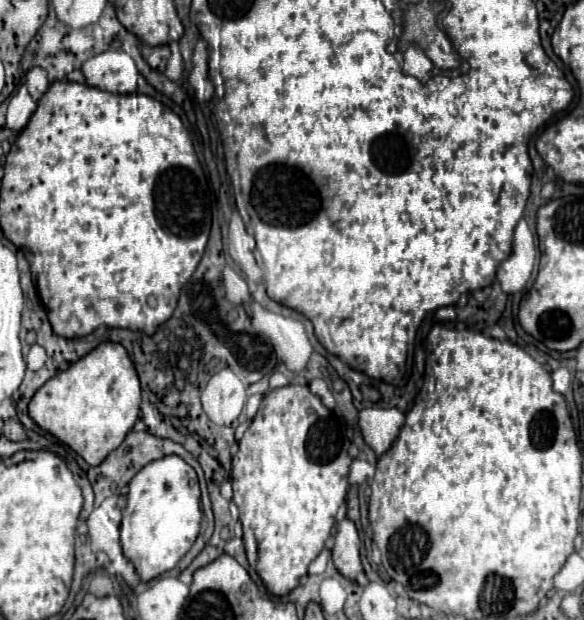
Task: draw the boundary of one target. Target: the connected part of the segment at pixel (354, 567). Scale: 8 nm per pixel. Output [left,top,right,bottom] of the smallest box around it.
[333,519,363,581]

